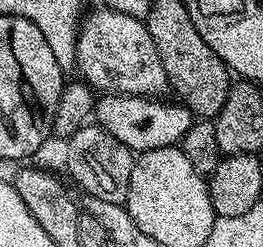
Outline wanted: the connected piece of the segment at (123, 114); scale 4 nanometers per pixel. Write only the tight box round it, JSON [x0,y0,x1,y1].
[94,93,193,155]

